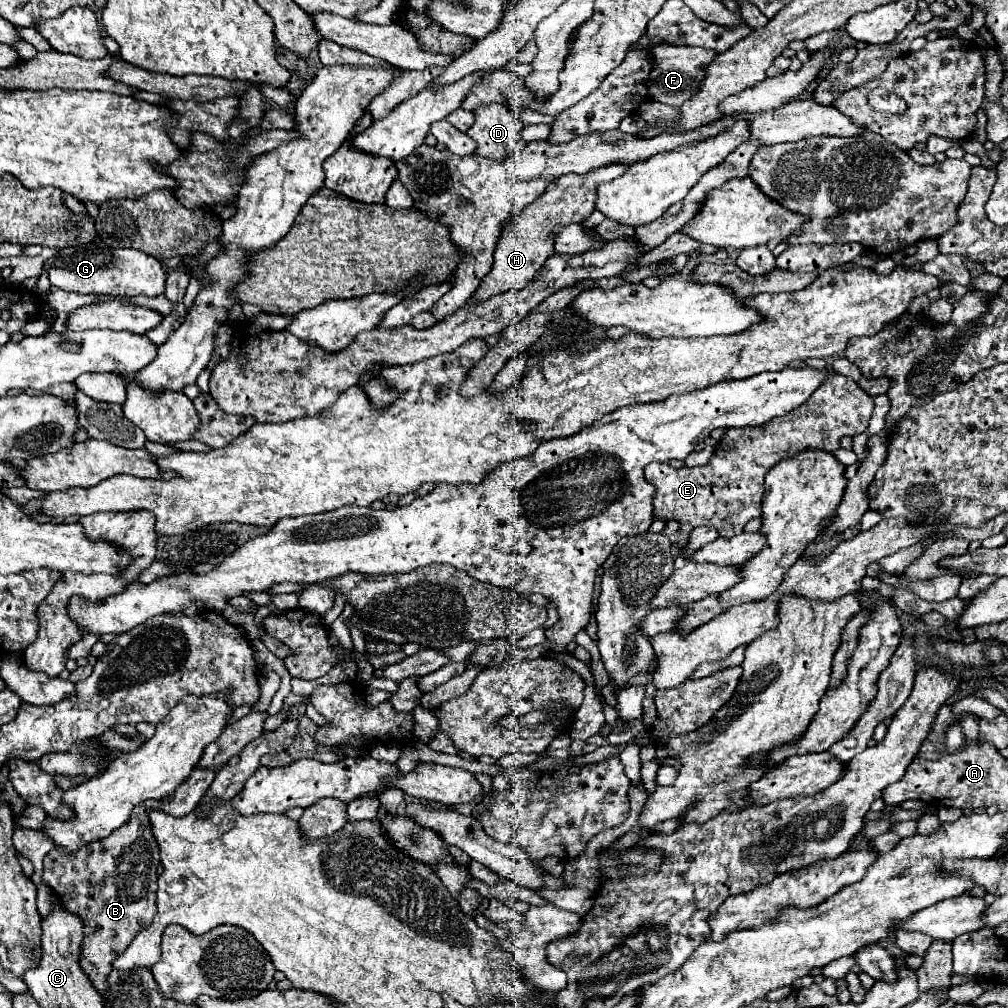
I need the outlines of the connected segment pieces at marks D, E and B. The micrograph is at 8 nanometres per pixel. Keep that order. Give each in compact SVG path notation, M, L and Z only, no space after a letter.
M486 104L486 106L480 106L478 110L474 110L474 114L476 114L476 122L470 126L470 130L466 134L478 144L480 156L504 158L526 146L526 142L522 140L522 122L518 120L518 116L514 116L508 110L508 104Z
M832 372L818 390L792 412L772 418L762 426L746 426L726 430L716 444L714 456L700 468L672 468L670 464L650 462L644 470L654 482L654 518L662 522L676 520L692 526L714 526L720 536L732 538L740 534L748 520L762 514L764 476L782 458L794 456L804 448L820 448L836 452L844 436L862 434L874 408L874 398L866 394L852 378Z
M196 768L178 790L160 800L142 802L130 814L130 820L114 830L110 836L90 842L76 852L56 846L44 858L42 880L60 894L62 902L80 916L84 924L84 942L80 952L80 966L90 976L98 992L106 990L106 976L112 970L114 958L126 950L138 930L150 926L156 914L156 870L160 866L160 848L152 834L148 810L168 810L170 816L186 816L198 806L202 794L214 780L214 770Z

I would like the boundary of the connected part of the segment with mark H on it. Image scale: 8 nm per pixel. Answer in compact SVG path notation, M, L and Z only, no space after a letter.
M606 164L586 174L564 174L558 178L556 184L550 184L540 198L536 198L530 206L526 206L520 212L520 216L504 228L494 250L492 270L482 278L474 294L476 300L482 302L496 294L524 288L542 268L544 260L554 254L554 226L566 226L572 222L580 224L582 220L586 220L594 212L594 204L598 198L596 192L598 184L622 176L626 170L628 164Z

